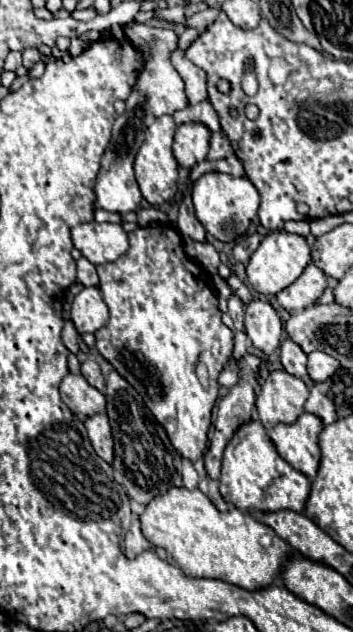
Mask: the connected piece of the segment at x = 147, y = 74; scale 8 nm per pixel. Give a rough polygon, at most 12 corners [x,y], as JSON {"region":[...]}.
{"region":[[146,24],[150,62],[112,126],[94,186],[96,206],[118,214],[142,202],[132,164],[154,116],[188,106],[170,66],[172,30]]}

